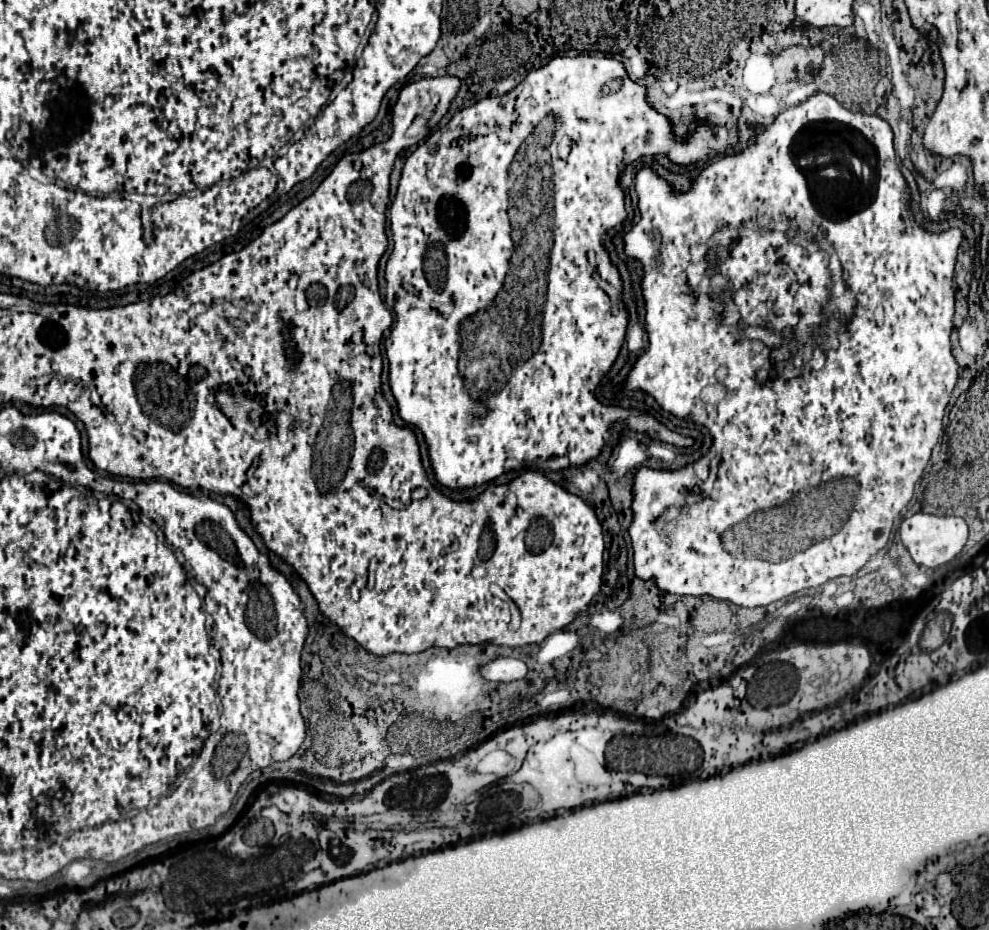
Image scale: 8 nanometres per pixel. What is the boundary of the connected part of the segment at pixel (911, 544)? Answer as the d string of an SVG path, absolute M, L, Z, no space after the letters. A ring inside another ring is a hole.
M915 513L907 519L903 519L901 527L899 527L899 535L901 535L901 543L907 547L907 551L911 553L911 559L917 565L923 567L939 567L949 563L967 543L967 523L961 517L941 517L941 515L929 515L929 513Z

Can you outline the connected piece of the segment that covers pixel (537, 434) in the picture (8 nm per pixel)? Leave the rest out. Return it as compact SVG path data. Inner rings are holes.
M601 55L555 57L545 67L531 71L525 81L519 83L511 93L491 99L489 105L485 105L483 101L469 109L463 109L455 117L455 123L447 127L461 129L463 133L475 137L471 141L457 139L455 143L443 143L445 131L437 129L407 157L397 195L389 209L395 245L385 269L385 303L395 313L391 333L385 341L385 351L389 359L389 383L397 401L399 417L405 423L417 425L425 435L425 441L429 445L429 459L437 481L449 489L483 485L485 481L491 481L497 475L505 473L503 463L507 457L515 457L525 467L537 469L541 469L541 465L551 457L567 457L571 465L583 465L601 453L605 445L605 433L613 421L627 421L631 429L647 433L671 445L693 445L693 439L669 431L647 413L607 407L595 399L595 387L615 363L617 353L623 345L627 311L621 305L619 315L613 317L609 313L609 297L597 287L597 281L591 277L593 269L587 261L587 251L595 251L603 259L609 259L607 251L601 245L601 237L607 229L623 223L627 217L623 207L623 191L619 187L619 177L627 163L643 155L663 153L677 165L691 165L707 157L713 127L699 125L695 133L691 133L685 141L677 141L669 119L647 105L645 87L633 83L625 67L617 59ZM543 115L551 115L557 123L555 139L551 143L551 165L555 173L553 177L559 179L555 179L555 243L551 247L551 265L547 274L547 301L543 311L541 347L529 359L529 367L515 369L505 387L497 391L497 395L491 397L489 403L483 403L479 399L475 401L469 395L469 391L465 389L465 381L461 379L457 369L461 353L459 323L479 309L489 307L497 291L503 287L513 253L511 227L507 219L507 167L513 161L521 141L533 133ZM443 197L451 197L453 201L443 201ZM437 281L443 285L435 287L433 283Z

